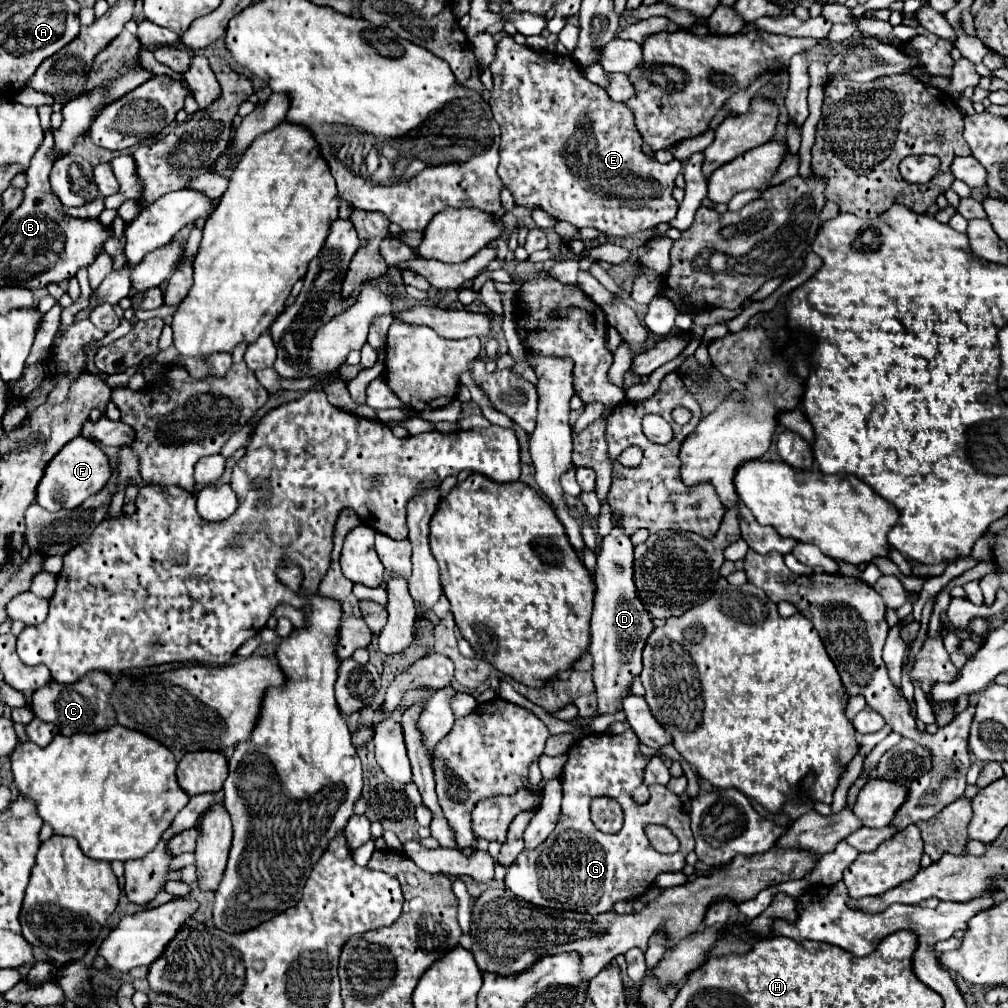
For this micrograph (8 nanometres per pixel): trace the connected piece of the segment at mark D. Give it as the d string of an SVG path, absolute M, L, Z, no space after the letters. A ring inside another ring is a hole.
M612 528L612 532L602 540L600 550L596 554L596 598L594 598L594 612L590 620L590 656L594 660L592 668L592 680L598 696L598 712L600 714L612 714L622 710L622 700L628 696L630 686L636 676L642 672L642 650L644 644L654 630L652 616L646 610L644 602L638 598L636 584L634 584L634 546L628 536L622 536L622 528Z

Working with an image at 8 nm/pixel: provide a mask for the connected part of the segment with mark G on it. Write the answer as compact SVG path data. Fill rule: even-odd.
M634 730L622 734L586 734L576 740L560 774L564 786L560 820L538 848L520 852L508 868L506 886L516 896L536 906L602 914L610 912L618 900L642 896L658 874L682 870L686 866L686 854L694 850L694 836L680 798L664 786L650 786L652 798L644 806L638 806L630 798L630 792L644 782L648 762L650 758L642 756L640 740ZM596 796L610 796L622 806L624 826L618 834L604 834L592 824L590 802ZM648 824L660 824L674 832L680 840L680 850L676 854L656 852L644 832Z

